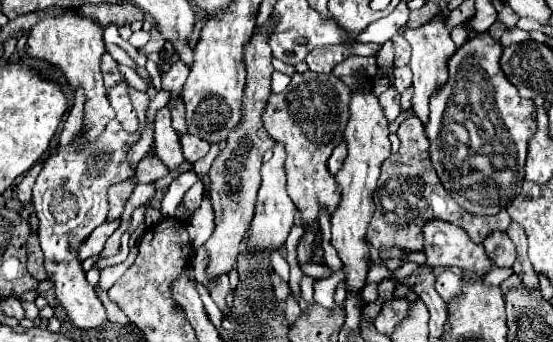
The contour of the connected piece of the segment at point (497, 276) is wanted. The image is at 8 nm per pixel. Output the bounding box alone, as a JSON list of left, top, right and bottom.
[484,267,512,287]

